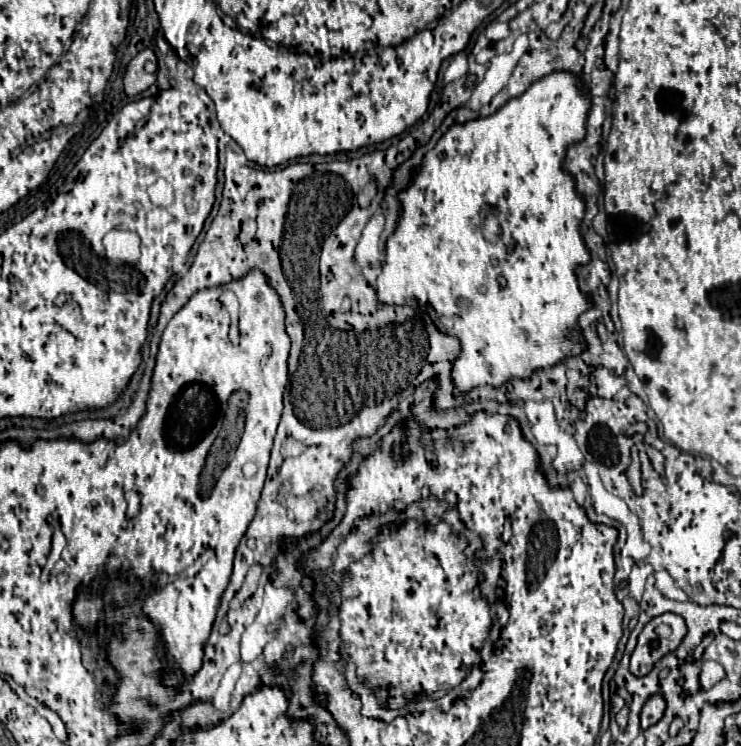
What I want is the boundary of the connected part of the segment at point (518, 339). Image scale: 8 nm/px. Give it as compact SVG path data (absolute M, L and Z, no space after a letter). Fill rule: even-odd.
M563 71L551 73L543 79L539 79L537 83L533 83L523 95L511 99L497 113L493 113L485 119L479 117L465 125L453 125L439 139L439 143L425 155L421 169L415 171L411 187L399 194L399 201L402 205L401 219L399 219L395 233L387 241L387 249L385 249L387 259L383 265L383 273L377 277L377 297L379 297L379 301L383 301L387 305L403 305L405 299L415 297L419 309L428 315L443 333L459 337L463 349L461 349L461 357L455 361L453 373L451 373L453 383L455 383L455 395L463 395L469 389L481 387L485 383L499 387L513 377L523 379L525 375L531 375L533 369L551 367L557 361L561 361L563 357L577 355L585 349L585 345L581 341L577 341L577 331L575 331L577 317L591 307L591 301L587 299L587 295L583 295L579 291L579 283L577 283L577 275L575 275L577 265L589 263L589 251L585 249L585 241L581 237L581 219L585 215L585 201L577 195L573 177L569 173L565 173L561 165L563 165L567 147L585 137L587 111L589 111L589 95L585 89L579 87L579 79L573 73L563 73ZM491 209L497 213L497 225L499 225L499 233L495 233L495 235L487 235L483 231L485 219L491 217L491 213L493 213Z

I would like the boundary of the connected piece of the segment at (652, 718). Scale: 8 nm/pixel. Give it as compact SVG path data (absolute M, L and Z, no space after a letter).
M657 693L645 703L645 707L641 711L641 729L655 725L663 717L663 713L665 713L665 699Z

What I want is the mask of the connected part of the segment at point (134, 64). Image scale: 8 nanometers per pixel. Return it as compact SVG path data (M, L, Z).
M143 49L141 53L137 53L137 55L131 59L131 63L129 63L127 71L125 71L125 77L123 77L125 93L127 93L129 97L143 93L147 87L151 87L151 85L155 83L157 75L155 75L155 73L149 73L149 71L145 69L145 63L151 61L151 59L155 59L155 53L153 53L151 49Z

